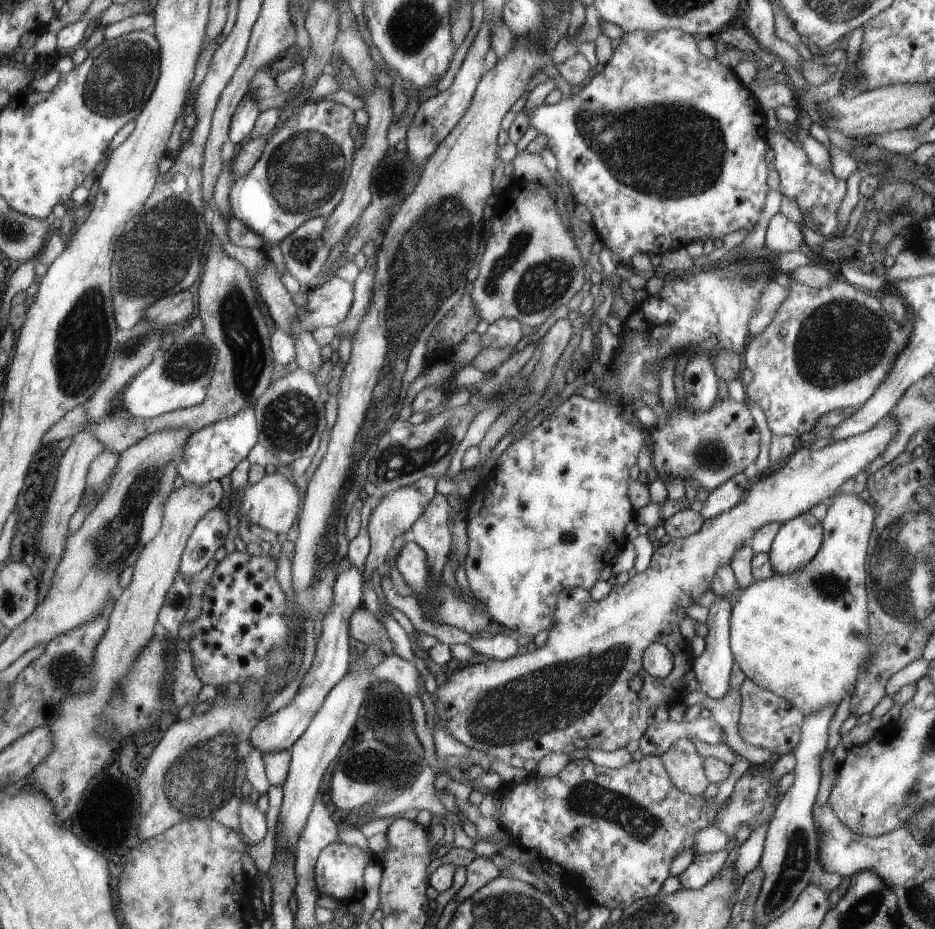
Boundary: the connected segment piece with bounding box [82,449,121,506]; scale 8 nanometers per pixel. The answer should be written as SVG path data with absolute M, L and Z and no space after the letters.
M105 449L90 464L88 483L82 505L88 506L98 500L99 492L103 490L105 482L115 474L116 468L120 462L121 454Z

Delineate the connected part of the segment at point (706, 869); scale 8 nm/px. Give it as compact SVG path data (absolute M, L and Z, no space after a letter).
M723 848L715 852L705 852L693 858L690 864L677 876L680 886L686 889L698 889L720 870L727 858L727 851Z

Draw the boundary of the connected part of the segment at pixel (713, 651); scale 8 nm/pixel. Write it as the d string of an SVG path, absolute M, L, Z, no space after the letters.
M716 597L713 606L709 608L709 617L705 622L708 634L704 638L704 650L699 657L695 657L693 674L698 682L697 691L706 694L709 698L723 698L729 684L729 674L733 666L733 652L729 652L730 643L730 609L731 606L725 598Z

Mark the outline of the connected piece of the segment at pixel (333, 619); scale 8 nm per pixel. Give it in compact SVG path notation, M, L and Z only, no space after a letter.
M352 564L349 570L345 570L334 580L333 603L330 604L330 610L322 616L322 631L316 638L314 657L308 672L301 680L295 698L284 708L258 722L249 731L248 743L255 750L259 750L261 755L289 750L307 728L313 715L321 708L327 691L346 674L349 647L352 644L349 638L348 623L352 612L361 605L361 574Z

